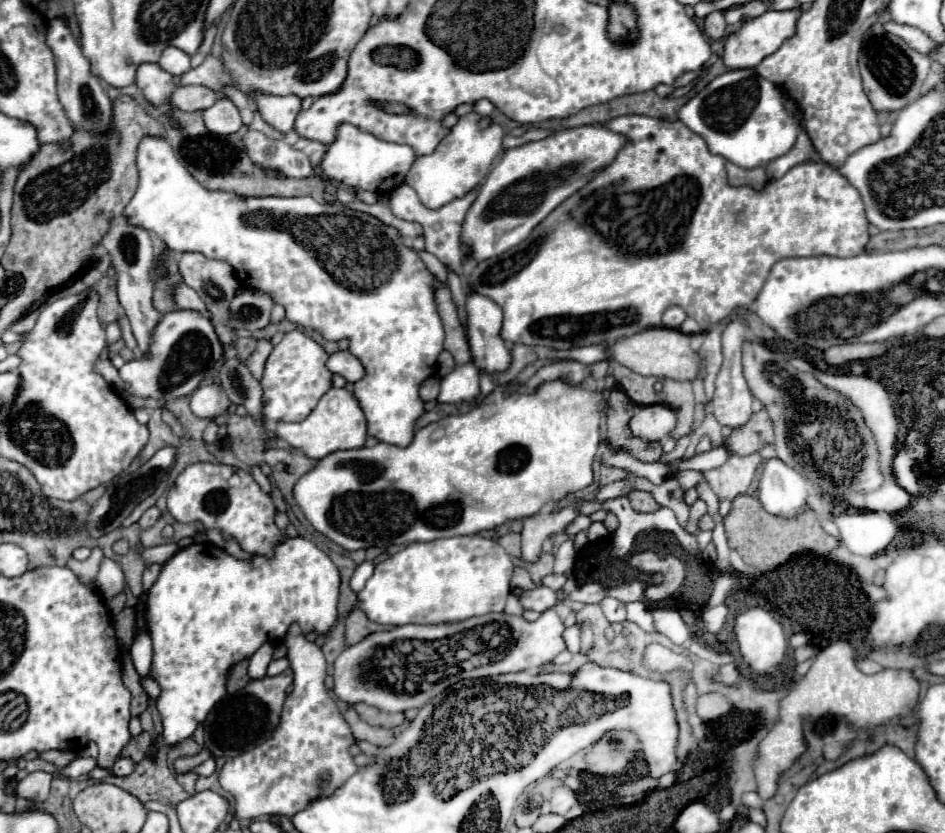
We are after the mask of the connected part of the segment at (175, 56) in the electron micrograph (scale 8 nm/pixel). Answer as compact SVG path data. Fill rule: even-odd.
M166 47L166 51L162 51L158 59L158 65L170 75L184 75L190 69L190 55L186 55L178 47Z

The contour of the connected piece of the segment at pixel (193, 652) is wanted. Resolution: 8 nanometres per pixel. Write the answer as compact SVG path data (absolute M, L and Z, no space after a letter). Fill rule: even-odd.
M296 537L296 539L286 539L284 543L276 545L274 549L274 557L266 559L266 557L254 557L252 561L242 561L242 559L234 559L232 555L228 555L226 551L214 547L214 545L190 545L186 549L180 549L170 561L166 561L162 565L162 571L158 575L158 581L152 585L152 589L148 591L148 601L146 601L146 621L148 621L148 635L154 641L154 663L152 663L152 679L156 679L162 687L162 695L156 699L156 707L162 715L162 725L164 725L164 733L162 733L162 745L156 747L170 747L176 745L184 739L188 739L196 727L206 719L206 715L212 711L212 707L226 697L226 677L228 671L232 669L234 663L242 661L244 657L250 657L264 641L268 639L282 639L288 631L288 627L292 623L300 623L300 627L304 629L304 633L316 631L316 633L324 633L328 631L338 615L338 587L340 587L340 575L336 565L330 561L330 557L320 551L312 541L304 539L304 537Z

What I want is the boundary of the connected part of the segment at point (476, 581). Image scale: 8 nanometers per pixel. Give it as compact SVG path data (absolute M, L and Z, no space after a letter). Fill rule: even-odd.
M456 535L446 539L436 539L430 543L408 543L398 553L380 561L374 567L372 577L366 587L358 593L356 609L362 609L370 621L380 625L440 625L456 623L462 619L488 615L494 611L504 611L506 597L510 595L510 577L514 571L512 557L496 541L480 535Z

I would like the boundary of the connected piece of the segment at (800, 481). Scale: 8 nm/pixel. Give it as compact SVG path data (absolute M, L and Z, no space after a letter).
M780 459L766 461L760 475L760 503L772 515L798 517L808 511L806 479Z

